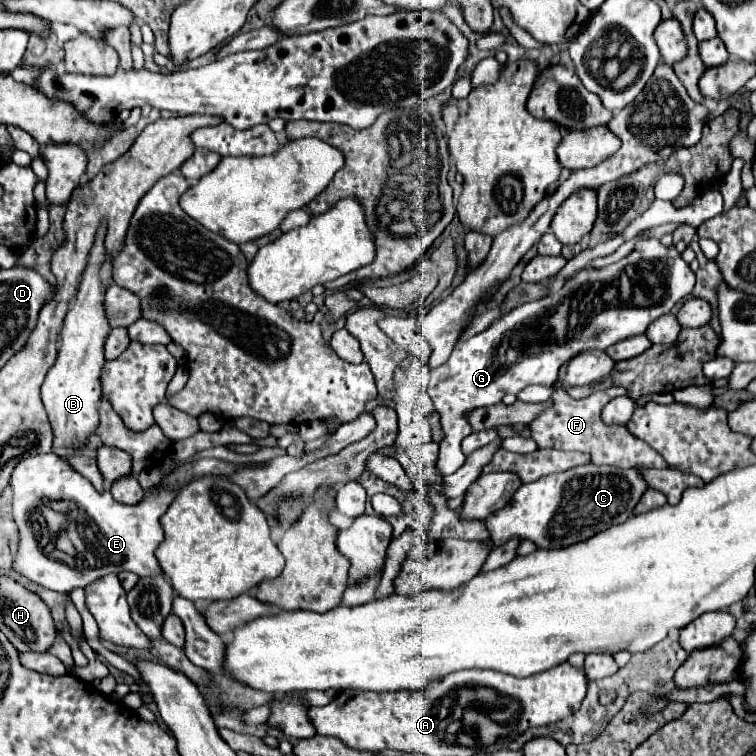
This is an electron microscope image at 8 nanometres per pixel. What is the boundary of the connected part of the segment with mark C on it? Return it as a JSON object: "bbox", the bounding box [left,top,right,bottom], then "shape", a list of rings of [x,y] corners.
{"bbox":[484,463,648,549],"shape":[[[588,463],[558,475],[546,475],[546,479],[534,483],[524,483],[506,507],[486,517],[484,525],[494,545],[504,545],[510,537],[518,537],[532,541],[538,549],[560,549],[624,523],[646,489],[648,483],[638,469],[598,467]]]}

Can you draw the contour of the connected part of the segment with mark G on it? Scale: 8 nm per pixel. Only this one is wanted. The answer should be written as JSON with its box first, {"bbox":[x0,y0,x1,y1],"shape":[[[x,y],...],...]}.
{"bbox":[428,239,694,475],"shape":[[[640,239],[630,255],[620,259],[618,263],[612,263],[604,269],[592,269],[584,267],[574,275],[570,281],[564,283],[564,287],[556,295],[548,295],[544,299],[524,303],[516,309],[512,309],[508,315],[498,319],[494,325],[490,325],[486,331],[472,335],[468,339],[460,339],[450,355],[450,359],[430,371],[430,383],[428,383],[428,395],[434,401],[434,407],[440,415],[440,425],[444,431],[444,441],[440,441],[440,455],[438,455],[438,469],[442,475],[452,475],[458,467],[462,467],[466,455],[460,449],[460,443],[464,437],[472,433],[472,427],[468,423],[468,413],[484,407],[484,405],[496,405],[502,401],[504,395],[512,393],[518,395],[528,385],[548,385],[552,387],[558,379],[558,371],[564,363],[568,363],[578,353],[590,351],[590,349],[602,349],[606,351],[610,345],[618,343],[620,339],[628,339],[634,335],[646,333],[646,327],[670,313],[670,309],[690,295],[694,289],[694,279],[690,279],[690,267],[682,259],[682,255],[674,249],[674,245],[662,245],[658,239]]]}

